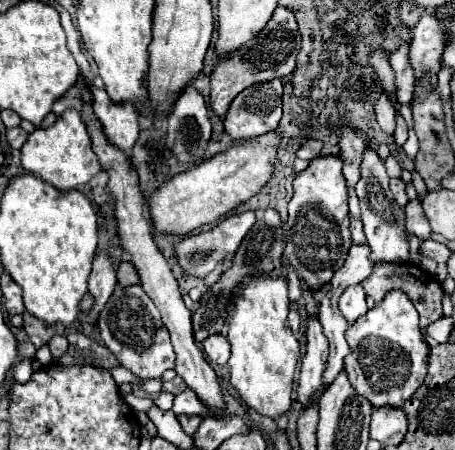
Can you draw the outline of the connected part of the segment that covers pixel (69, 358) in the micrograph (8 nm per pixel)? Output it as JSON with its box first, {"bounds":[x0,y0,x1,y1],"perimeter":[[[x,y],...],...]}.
{"bounds":[58,332,118,370],"perimeter":[[[68,332],[66,338],[70,342],[70,348],[58,360],[60,364],[64,364],[64,366],[88,364],[88,366],[98,366],[98,368],[106,368],[106,370],[112,366],[118,366],[115,356],[112,356],[104,346],[86,338],[82,332]]]}

